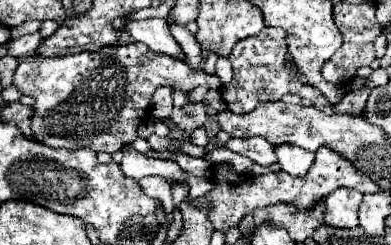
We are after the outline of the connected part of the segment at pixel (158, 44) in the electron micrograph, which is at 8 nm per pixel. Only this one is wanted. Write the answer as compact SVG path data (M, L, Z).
M146 18L146 20L126 20L124 30L142 44L146 44L154 52L164 52L178 60L184 60L178 42L172 38L168 22L162 18Z

